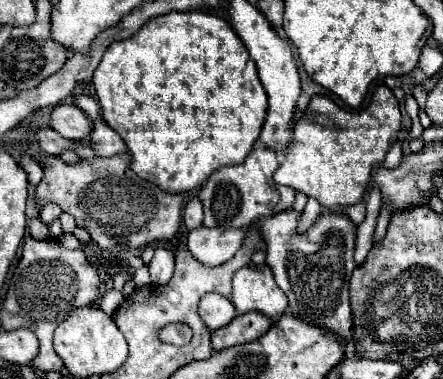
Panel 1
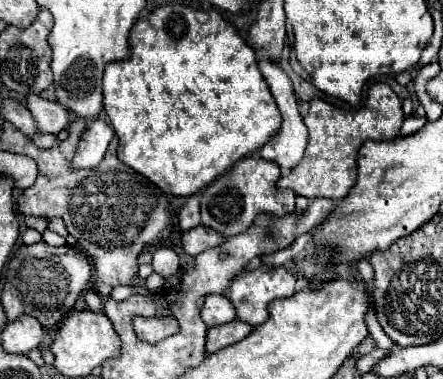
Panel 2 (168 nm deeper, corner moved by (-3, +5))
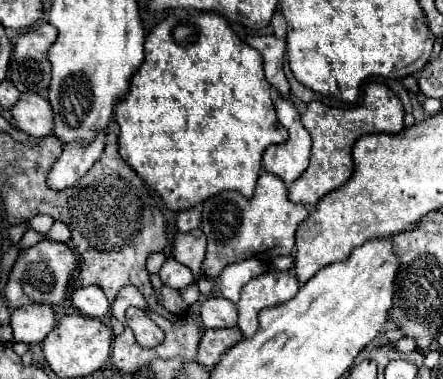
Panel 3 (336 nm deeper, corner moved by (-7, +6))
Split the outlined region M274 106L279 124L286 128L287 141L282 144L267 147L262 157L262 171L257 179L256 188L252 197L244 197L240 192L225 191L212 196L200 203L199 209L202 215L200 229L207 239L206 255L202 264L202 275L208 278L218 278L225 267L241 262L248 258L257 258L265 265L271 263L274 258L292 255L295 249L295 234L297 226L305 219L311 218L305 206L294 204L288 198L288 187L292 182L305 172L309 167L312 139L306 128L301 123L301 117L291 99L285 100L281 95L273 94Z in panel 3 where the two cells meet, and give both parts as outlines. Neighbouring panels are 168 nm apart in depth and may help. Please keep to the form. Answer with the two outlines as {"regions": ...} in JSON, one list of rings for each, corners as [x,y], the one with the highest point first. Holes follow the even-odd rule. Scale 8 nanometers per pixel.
{"regions":[[[[273,94],[273,99],[277,121],[283,125],[283,128],[286,128],[288,137],[287,141],[282,142],[282,144],[267,147],[262,157],[262,171],[277,176],[289,187],[309,167],[312,139],[309,132],[303,127],[303,123],[301,123],[301,117],[295,107],[295,102],[291,99],[285,100],[278,94]]],[[[261,171],[259,179],[257,179],[252,197],[244,197],[240,192],[225,191],[200,203],[199,209],[202,215],[200,229],[203,230],[203,234],[207,239],[202,275],[208,278],[218,278],[225,267],[248,258],[257,258],[257,260],[261,260],[265,265],[268,265],[274,258],[292,255],[295,249],[297,226],[304,222],[305,219],[311,218],[305,208],[305,206],[294,204],[289,200],[288,186],[280,178],[264,171]]]]}

